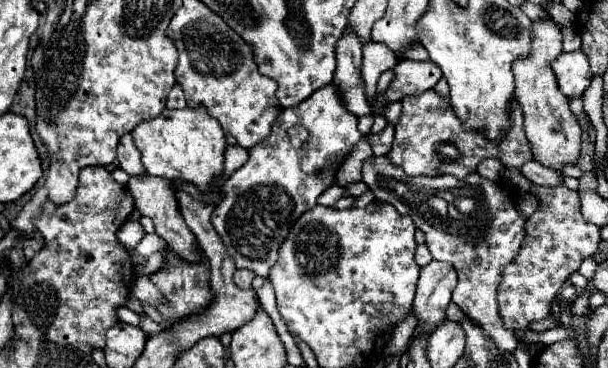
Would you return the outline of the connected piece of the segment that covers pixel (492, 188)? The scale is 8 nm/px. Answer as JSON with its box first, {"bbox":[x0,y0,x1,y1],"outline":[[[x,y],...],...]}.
{"bbox":[363,160,525,352],"outline":[[[373,160],[363,164],[363,182],[381,202],[389,202],[397,212],[413,218],[415,226],[425,234],[425,244],[431,256],[453,264],[459,274],[453,302],[467,314],[467,318],[479,324],[483,334],[489,336],[499,350],[513,352],[519,342],[507,332],[507,328],[503,328],[497,304],[501,272],[517,256],[525,238],[525,218],[519,216],[511,190],[501,190],[495,182],[479,174],[471,174],[465,180],[455,176],[407,176],[389,162],[387,168],[379,168]]]}

